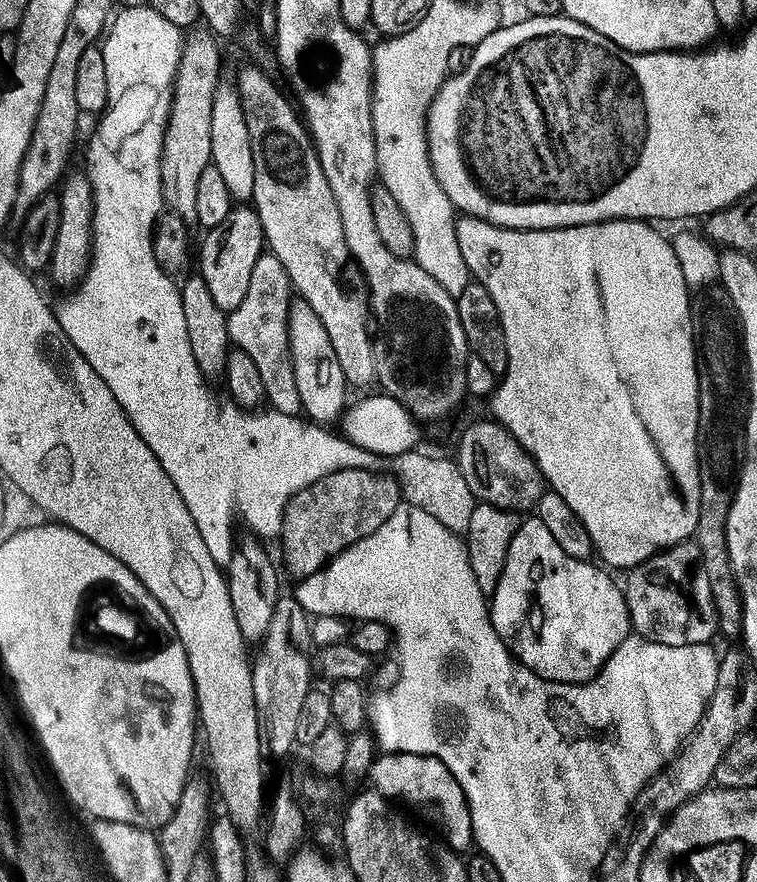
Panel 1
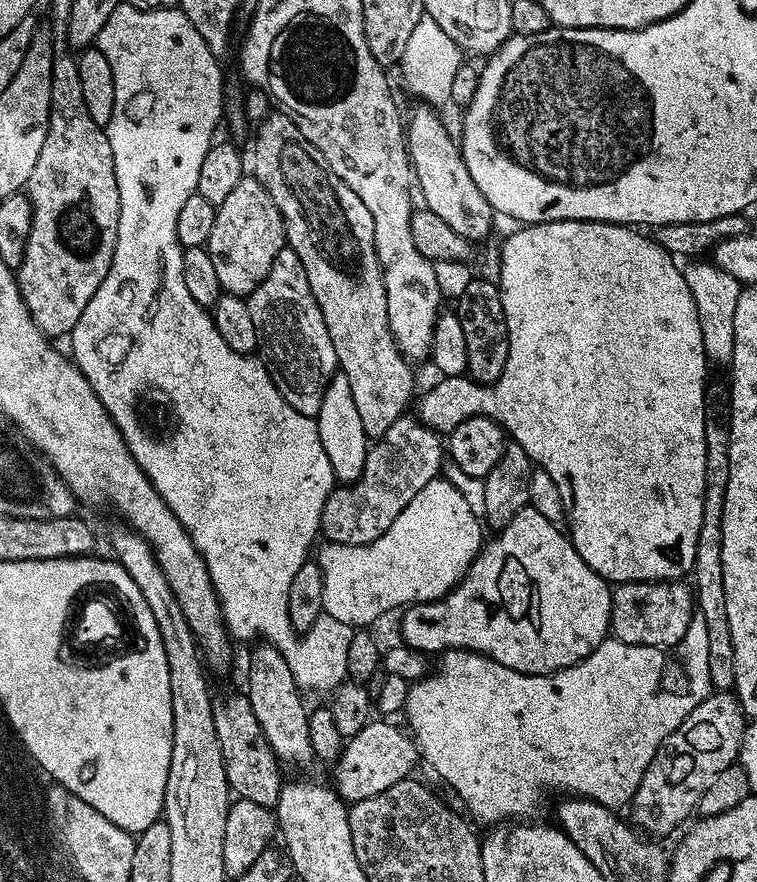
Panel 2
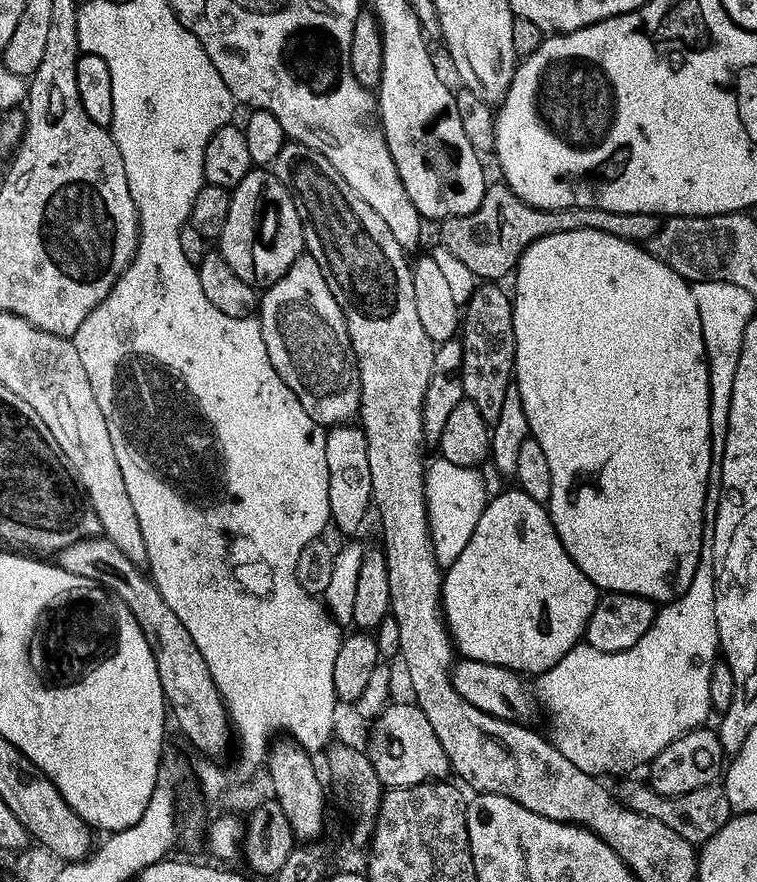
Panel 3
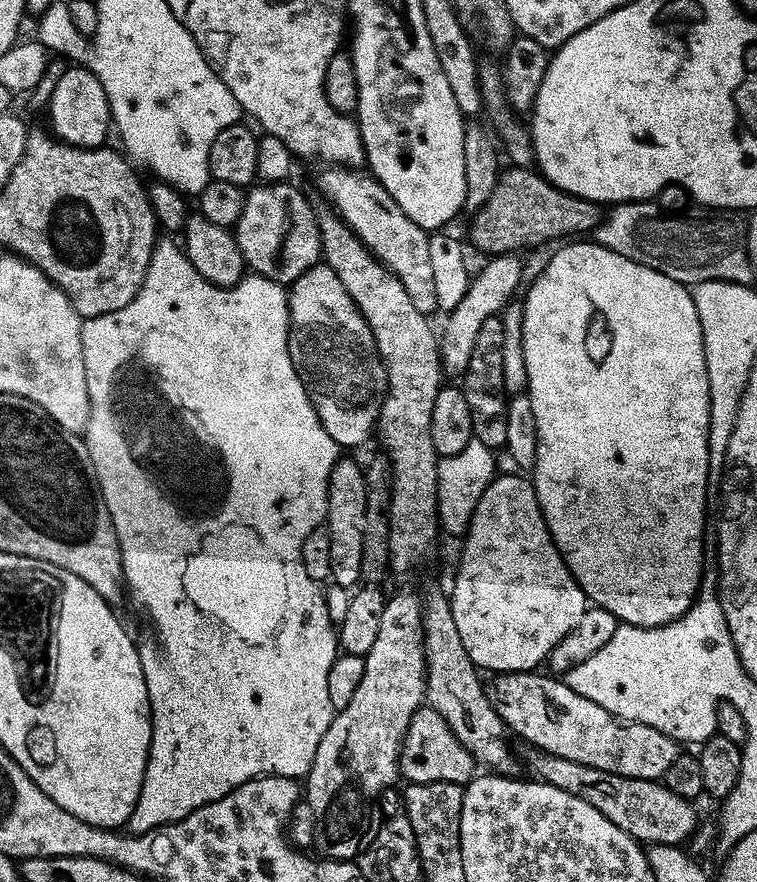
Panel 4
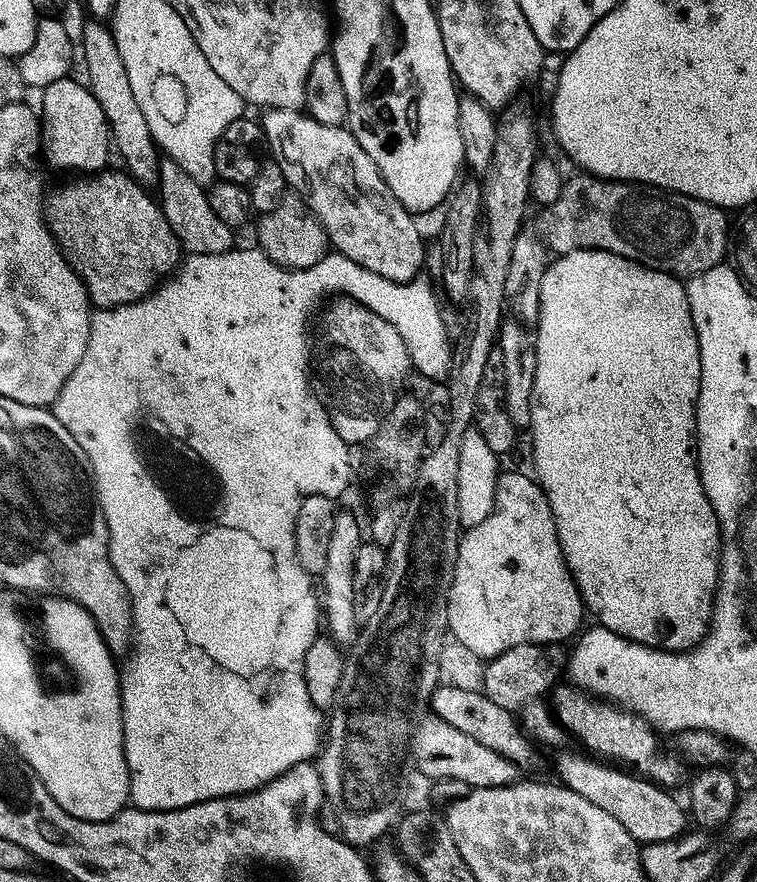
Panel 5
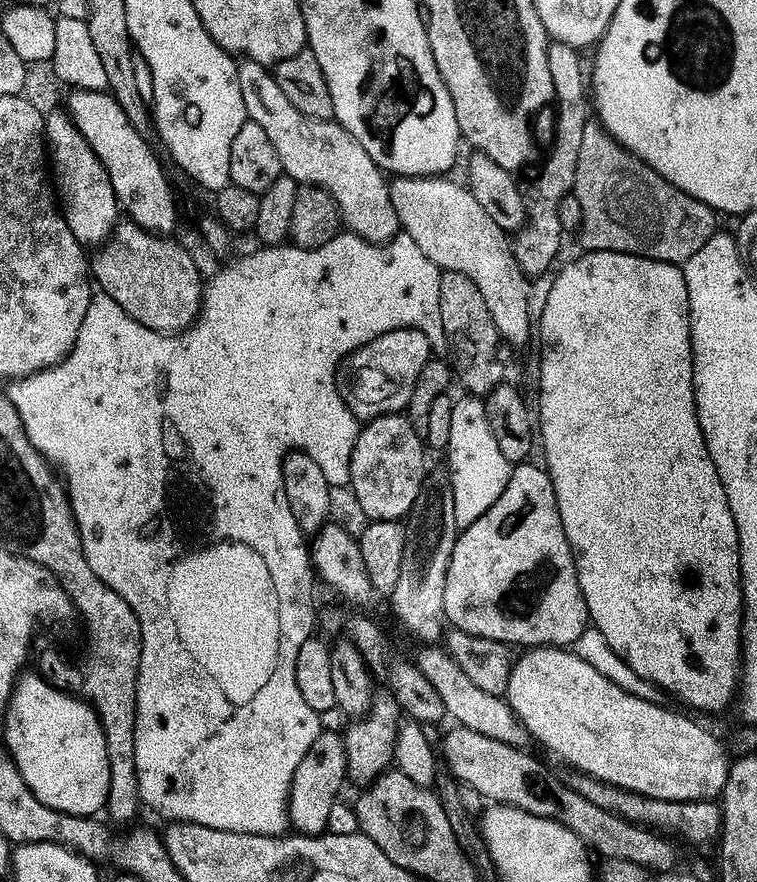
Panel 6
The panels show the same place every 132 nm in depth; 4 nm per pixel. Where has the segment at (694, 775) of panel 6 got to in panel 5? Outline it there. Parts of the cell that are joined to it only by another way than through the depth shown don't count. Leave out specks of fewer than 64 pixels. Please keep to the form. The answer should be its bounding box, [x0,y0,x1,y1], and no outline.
[554,686,681,786]

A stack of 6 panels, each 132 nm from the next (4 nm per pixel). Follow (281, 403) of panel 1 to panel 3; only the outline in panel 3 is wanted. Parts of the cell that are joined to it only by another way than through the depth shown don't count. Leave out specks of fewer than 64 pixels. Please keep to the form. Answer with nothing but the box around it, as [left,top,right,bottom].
[258,254,360,426]

